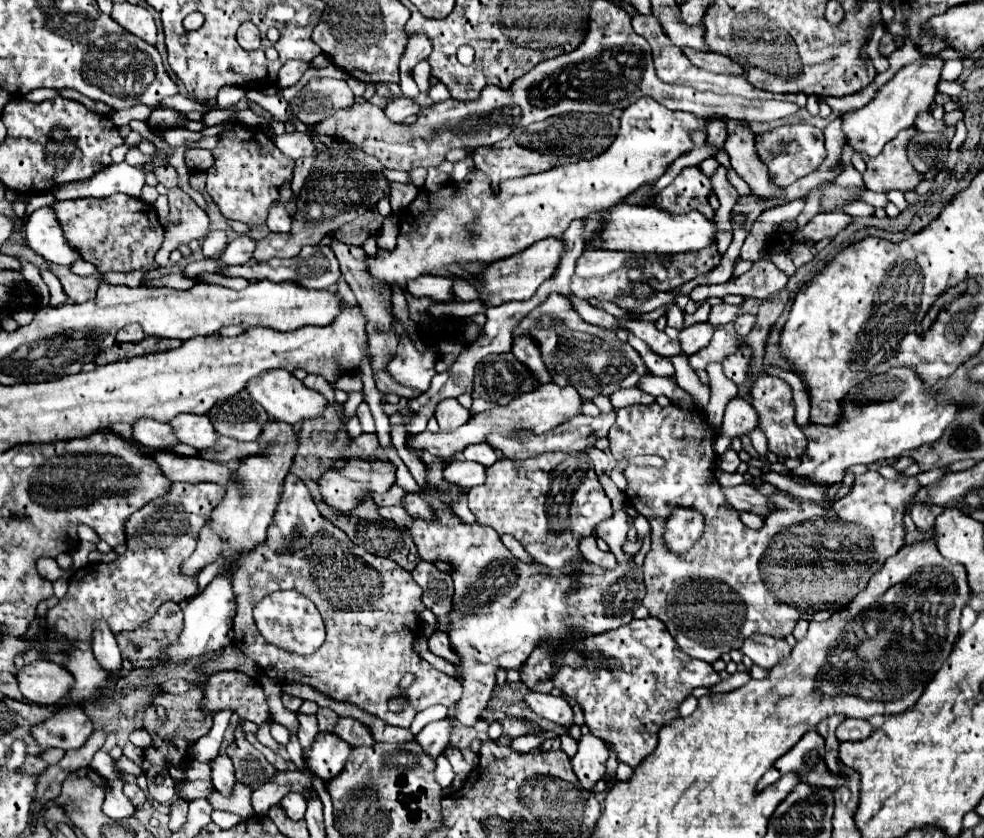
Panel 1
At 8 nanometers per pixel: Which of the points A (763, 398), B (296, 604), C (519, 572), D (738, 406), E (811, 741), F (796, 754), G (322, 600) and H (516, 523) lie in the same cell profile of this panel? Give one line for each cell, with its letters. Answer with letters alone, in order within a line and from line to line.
A
B
C
D
E F
G
H

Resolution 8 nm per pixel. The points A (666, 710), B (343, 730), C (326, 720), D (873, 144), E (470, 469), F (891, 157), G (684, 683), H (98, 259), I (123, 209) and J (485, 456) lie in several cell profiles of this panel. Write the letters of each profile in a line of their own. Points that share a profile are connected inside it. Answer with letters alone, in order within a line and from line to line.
A G
B
C
D
E
F
H I
J

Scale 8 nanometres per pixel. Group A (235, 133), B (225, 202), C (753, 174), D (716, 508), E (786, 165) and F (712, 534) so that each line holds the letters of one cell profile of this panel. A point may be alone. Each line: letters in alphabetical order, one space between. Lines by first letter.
A B
C
D F
E

